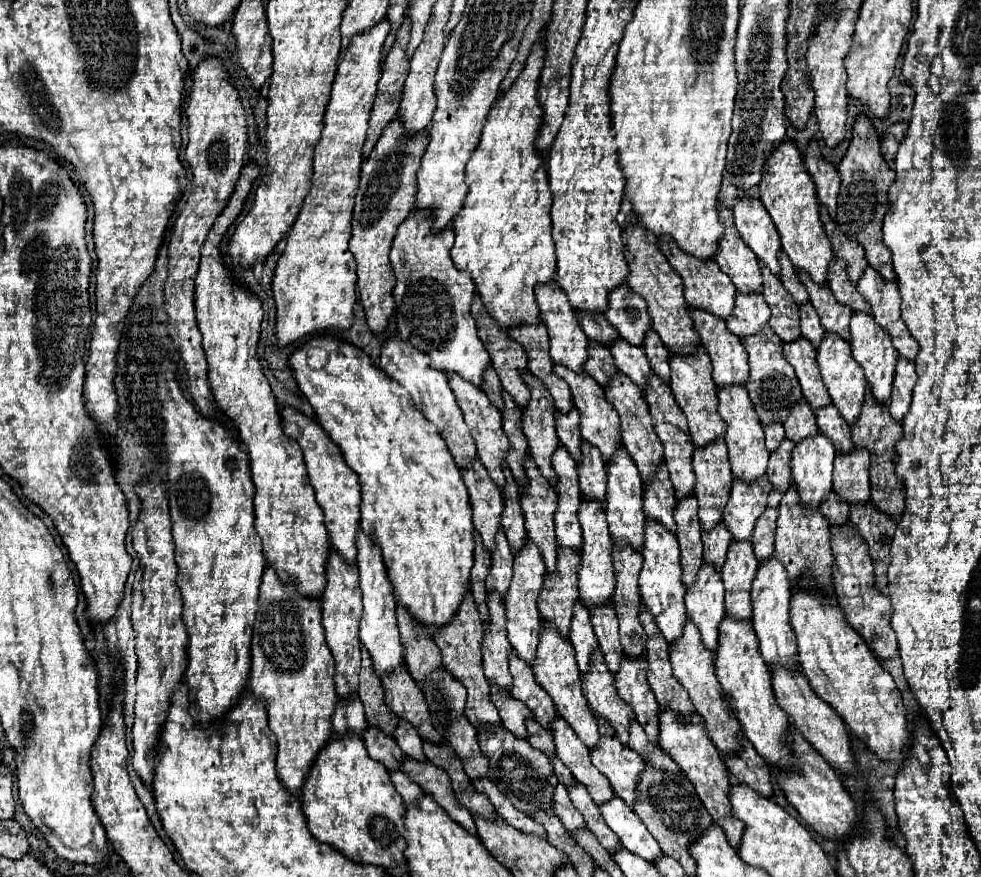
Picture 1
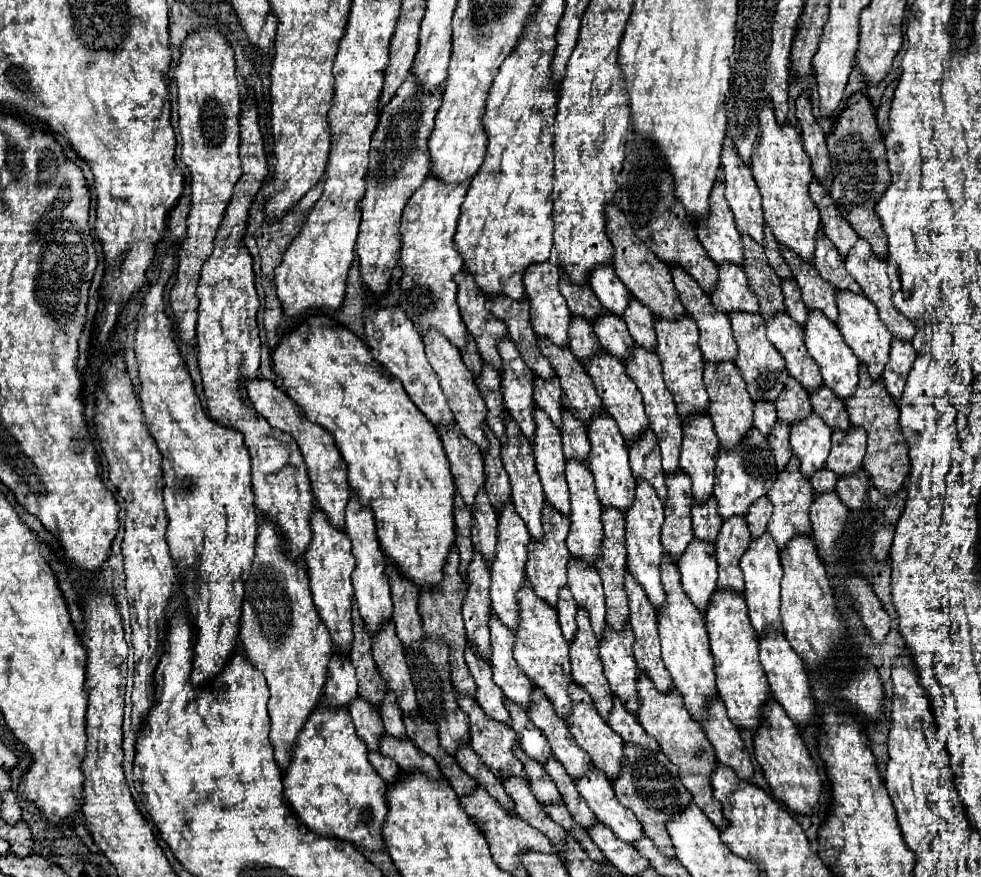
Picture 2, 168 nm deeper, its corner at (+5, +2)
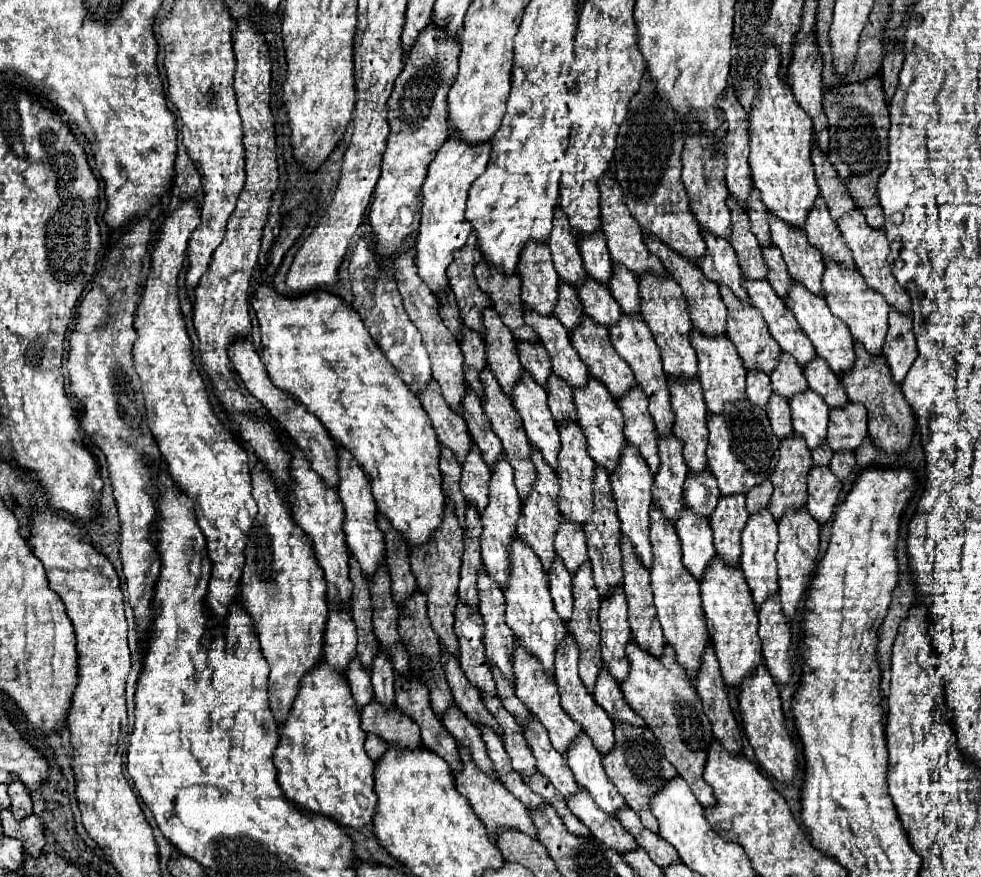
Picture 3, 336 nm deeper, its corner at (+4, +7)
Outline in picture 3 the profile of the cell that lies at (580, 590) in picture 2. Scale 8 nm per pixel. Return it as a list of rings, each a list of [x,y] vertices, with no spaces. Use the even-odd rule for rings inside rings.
[[[561,517],[555,535],[555,553],[563,559],[567,571],[575,573],[577,567],[589,559],[583,527],[577,527],[577,523],[569,523],[569,519]]]

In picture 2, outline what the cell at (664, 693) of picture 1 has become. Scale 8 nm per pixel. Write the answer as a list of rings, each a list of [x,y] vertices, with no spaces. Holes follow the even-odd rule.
[[[628,574],[626,576],[626,594],[630,600],[630,626],[634,630],[634,658],[638,670],[646,674],[660,692],[670,692],[672,678],[666,670],[660,656],[660,638],[658,638],[658,620],[656,610],[646,598],[644,588]]]

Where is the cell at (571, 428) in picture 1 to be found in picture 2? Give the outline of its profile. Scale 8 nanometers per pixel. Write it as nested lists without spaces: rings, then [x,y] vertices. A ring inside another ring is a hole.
[[[554,376],[550,382],[536,378],[534,396],[536,396],[538,408],[542,408],[550,416],[550,420],[554,420],[556,428],[560,428],[562,426],[562,390],[560,390],[558,378]]]

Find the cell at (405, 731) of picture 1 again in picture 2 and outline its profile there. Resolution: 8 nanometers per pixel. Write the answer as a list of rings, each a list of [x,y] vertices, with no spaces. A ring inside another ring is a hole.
[[[388,690],[388,694],[384,696],[384,702],[382,702],[382,708],[380,708],[380,718],[384,722],[384,728],[390,736],[396,736],[396,738],[406,738],[406,730],[404,730],[404,720],[402,720],[402,712],[400,708],[396,706],[396,696]]]

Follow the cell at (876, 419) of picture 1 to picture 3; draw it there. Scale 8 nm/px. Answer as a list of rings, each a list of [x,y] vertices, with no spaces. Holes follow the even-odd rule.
[[[855,341],[855,355],[857,355],[857,359],[855,359],[853,367],[849,371],[841,373],[841,383],[845,387],[849,401],[863,403],[867,407],[867,411],[869,411],[869,435],[875,443],[879,443],[879,447],[883,451],[905,453],[907,445],[913,437],[915,417],[913,417],[913,411],[907,409],[909,403],[905,401],[901,385],[893,381],[887,359],[883,355],[877,355],[877,357],[869,355],[859,341]]]

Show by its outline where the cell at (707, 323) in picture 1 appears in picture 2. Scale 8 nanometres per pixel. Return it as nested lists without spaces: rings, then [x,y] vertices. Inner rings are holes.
[[[670,268],[672,272],[672,278],[674,278],[674,286],[678,290],[678,296],[680,296],[680,302],[684,304],[686,308],[686,314],[698,324],[698,330],[700,330],[700,350],[702,350],[702,356],[704,360],[710,360],[710,362],[724,362],[724,360],[736,360],[736,342],[734,342],[734,336],[732,336],[732,328],[730,328],[730,320],[724,312],[718,312],[714,308],[714,304],[710,302],[710,296],[702,292],[702,288],[696,284],[696,280],[686,274],[682,268]]]

